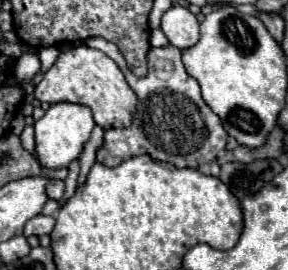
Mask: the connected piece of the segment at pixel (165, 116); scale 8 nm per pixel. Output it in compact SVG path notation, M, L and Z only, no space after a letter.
M89 38L87 46L105 52L123 72L127 84L137 94L137 110L133 114L133 122L127 128L107 128L101 148L97 150L95 162L103 166L119 166L123 160L131 156L149 154L153 160L169 162L177 168L197 168L199 164L217 160L219 152L225 150L227 130L223 128L221 118L213 114L213 110L201 98L201 90L195 78L191 78L181 62L181 50L175 46L151 48L147 54L149 72L143 78L131 74L125 66L125 60L113 42L105 38Z

